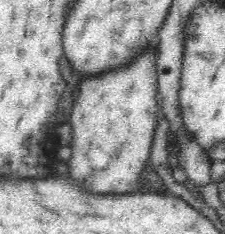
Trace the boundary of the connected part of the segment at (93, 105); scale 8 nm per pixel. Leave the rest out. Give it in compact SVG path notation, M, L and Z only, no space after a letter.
M148 43L132 61L115 69L97 75L82 77L78 85L78 96L71 108L69 123L72 127L70 154L68 155L69 173L76 183L84 185L90 193L133 193L143 190L138 173L148 163L154 130L160 118L160 98L156 67L157 46Z

